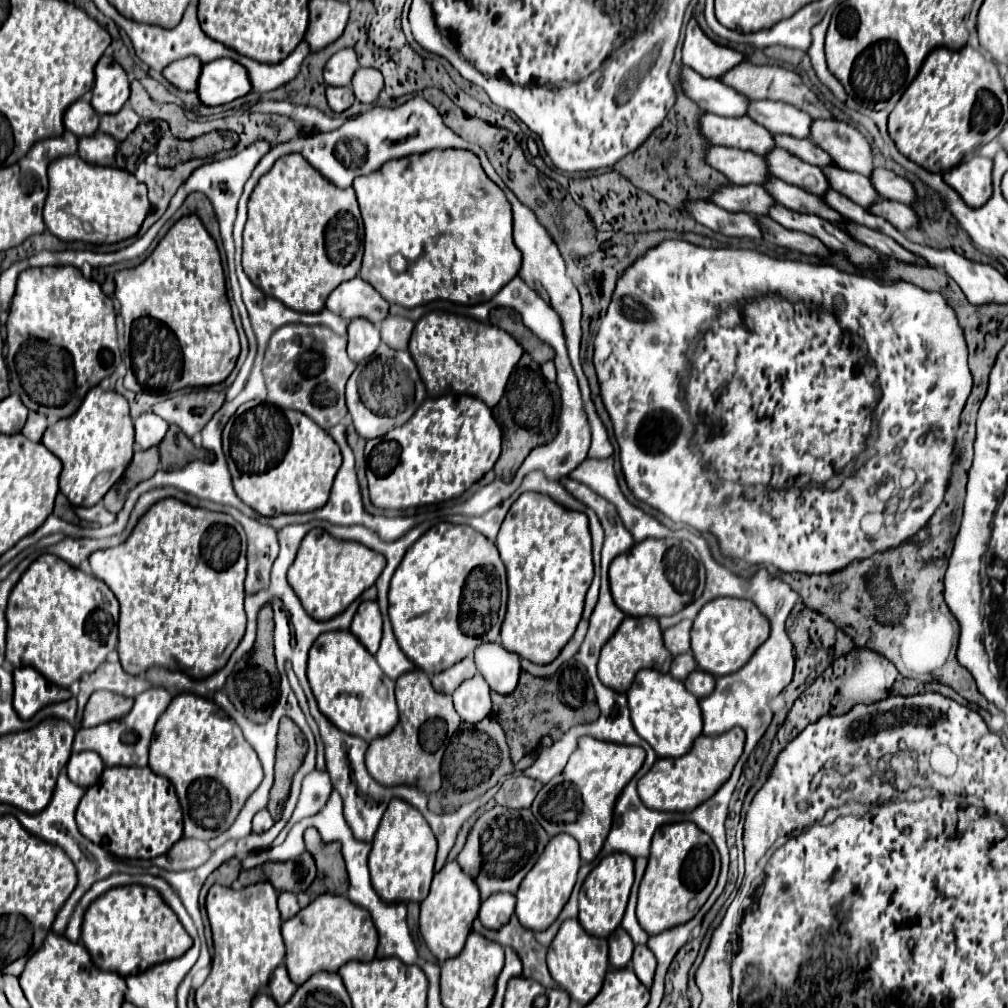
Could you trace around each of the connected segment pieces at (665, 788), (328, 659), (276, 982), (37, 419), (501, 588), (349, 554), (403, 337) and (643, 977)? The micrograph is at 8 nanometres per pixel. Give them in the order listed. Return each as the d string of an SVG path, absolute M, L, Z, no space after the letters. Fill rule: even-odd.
M735 726L719 736L699 736L689 754L681 758L657 758L653 768L639 780L637 790L643 804L663 812L691 812L695 806L711 798L719 786L731 776L735 762L743 754L745 732Z
M335 630L321 634L309 650L307 678L319 710L343 732L359 736L365 742L389 734L399 721L395 698L395 683L385 685L387 695L379 698L377 690L383 682L383 672L375 658L349 630Z
M281 964L281 966L273 972L271 982L269 982L269 988L271 988L271 996L273 996L273 1000L275 1000L279 1006L287 1004L289 998L295 994L297 986L291 982L285 964Z
M31 412L27 422L25 422L25 428L21 430L23 436L27 436L31 442L41 442L41 436L47 428L47 418L43 414L37 414L37 412Z
M439 522L427 530L405 554L389 586L389 618L397 644L427 676L447 670L467 658L477 646L497 642L507 608L507 578L499 550L471 526Z
M313 528L301 542L295 562L289 566L287 582L313 620L331 620L341 614L357 596L375 584L385 568L385 558L357 542L337 540L321 528Z
M387 316L381 322L381 340L393 350L407 350L415 322L403 316Z
M635 946L633 954L633 970L641 984L647 988L653 984L653 974L655 974L655 956L647 946Z

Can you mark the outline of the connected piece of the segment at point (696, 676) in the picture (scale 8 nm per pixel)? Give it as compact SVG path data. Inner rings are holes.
M693 670L687 678L685 678L685 682L683 682L685 686L687 686L687 690L691 692L691 694L695 694L695 698L705 698L705 696L709 696L713 690L715 690L715 676L711 676L711 674L707 674L707 672L703 672L703 670Z

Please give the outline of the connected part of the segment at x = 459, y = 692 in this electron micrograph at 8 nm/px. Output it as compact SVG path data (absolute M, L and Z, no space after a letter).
M481 674L465 680L455 692L453 692L453 704L457 714L465 722L481 722L491 712L491 698L489 698L489 684L483 680Z

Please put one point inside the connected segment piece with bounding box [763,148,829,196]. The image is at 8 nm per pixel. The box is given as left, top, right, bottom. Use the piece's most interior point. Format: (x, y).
(781, 164)

